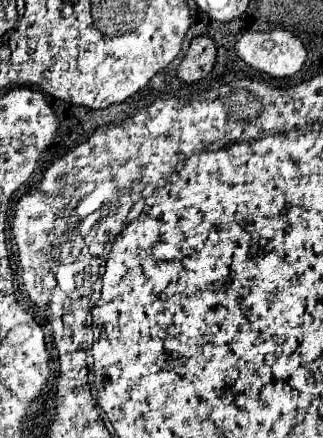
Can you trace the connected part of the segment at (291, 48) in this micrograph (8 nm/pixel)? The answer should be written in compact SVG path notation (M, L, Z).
M283 28L271 32L245 32L235 42L235 54L253 70L275 78L293 76L307 58L303 42Z

